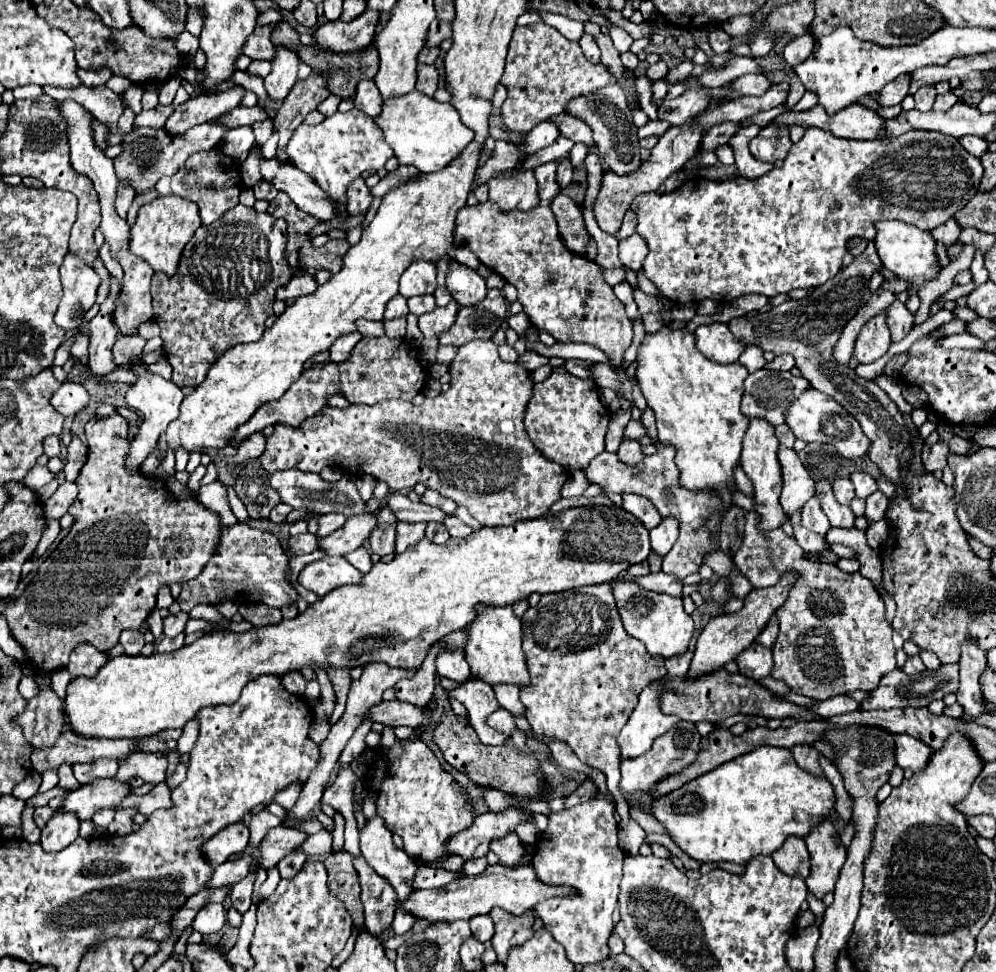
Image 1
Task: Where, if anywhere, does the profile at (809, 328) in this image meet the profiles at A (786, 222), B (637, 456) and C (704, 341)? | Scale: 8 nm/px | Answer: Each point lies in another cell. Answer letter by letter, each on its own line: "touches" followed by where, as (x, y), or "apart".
A: touches (827, 280)
B: apart
C: touches (733, 333)

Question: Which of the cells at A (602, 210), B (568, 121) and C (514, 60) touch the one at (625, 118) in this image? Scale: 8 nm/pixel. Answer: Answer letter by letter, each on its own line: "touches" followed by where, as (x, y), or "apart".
A: touches (625, 173)
B: touches (586, 123)
C: touches (588, 93)

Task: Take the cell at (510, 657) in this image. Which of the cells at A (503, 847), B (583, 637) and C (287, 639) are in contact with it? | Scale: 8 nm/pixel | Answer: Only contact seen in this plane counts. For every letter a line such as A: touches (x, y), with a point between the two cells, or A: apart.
A: apart
B: touches (525, 655)
C: touches (487, 605)

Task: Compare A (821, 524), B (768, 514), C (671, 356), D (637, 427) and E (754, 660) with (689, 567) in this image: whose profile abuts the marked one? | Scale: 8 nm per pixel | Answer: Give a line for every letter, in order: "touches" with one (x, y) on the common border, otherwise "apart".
A: apart
B: apart
C: touches (679, 475)
D: touches (644, 426)
E: apart

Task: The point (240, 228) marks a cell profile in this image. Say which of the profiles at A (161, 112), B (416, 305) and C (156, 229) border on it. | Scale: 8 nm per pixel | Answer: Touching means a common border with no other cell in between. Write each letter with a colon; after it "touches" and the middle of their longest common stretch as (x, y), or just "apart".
A: apart
B: apart
C: touches (180, 256)

